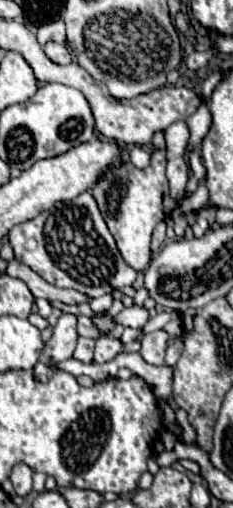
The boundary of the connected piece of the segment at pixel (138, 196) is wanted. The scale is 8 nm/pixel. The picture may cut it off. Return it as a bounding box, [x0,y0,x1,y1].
[90,150,176,270]

